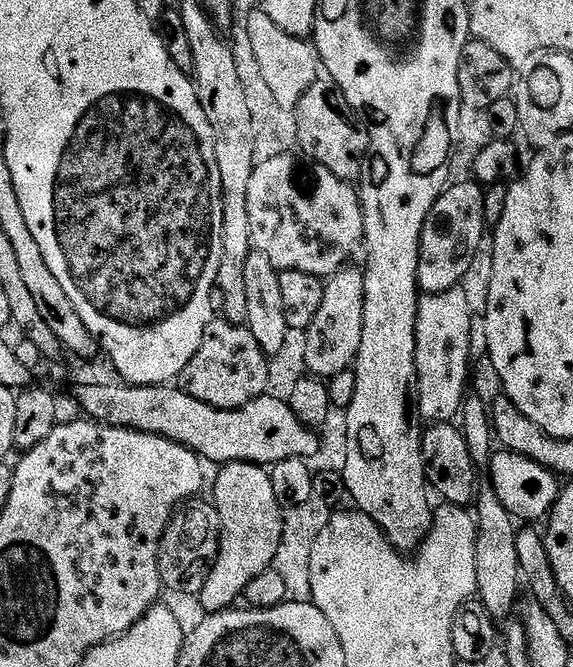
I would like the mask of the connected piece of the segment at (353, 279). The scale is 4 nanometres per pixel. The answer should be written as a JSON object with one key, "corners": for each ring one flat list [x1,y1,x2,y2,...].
{"corners":[[345,266,327,277,324,286,322,307,314,314,308,331,303,333,304,364,309,373,317,378,331,378,334,374,349,371,356,363,356,355,362,346,362,326,364,325,364,268]]}

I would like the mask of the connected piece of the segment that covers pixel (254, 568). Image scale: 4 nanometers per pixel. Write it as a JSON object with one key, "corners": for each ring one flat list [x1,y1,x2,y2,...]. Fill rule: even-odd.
{"corners":[[236,460,217,472,211,499,220,519,220,549,198,597,208,614,233,607,243,597,246,586,275,565,286,523,282,505,274,498,272,473,267,467]]}

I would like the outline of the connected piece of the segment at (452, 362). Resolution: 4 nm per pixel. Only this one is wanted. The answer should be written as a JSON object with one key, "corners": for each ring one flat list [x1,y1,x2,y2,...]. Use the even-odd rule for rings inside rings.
{"corners":[[463,287,451,288,442,294,421,295,416,315,416,391,415,407,424,422,452,422,459,417,468,388,468,355,472,344,468,335,472,332,472,304]]}

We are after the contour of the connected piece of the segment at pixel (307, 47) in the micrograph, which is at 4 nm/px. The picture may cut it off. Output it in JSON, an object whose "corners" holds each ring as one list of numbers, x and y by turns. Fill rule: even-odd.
{"corners":[[259,10,250,14,249,34,262,78,266,80,274,102,279,107,295,110,302,94,306,94,306,90,310,90,312,83,321,75,320,55,307,39,286,34,286,30,281,30,266,13]]}

